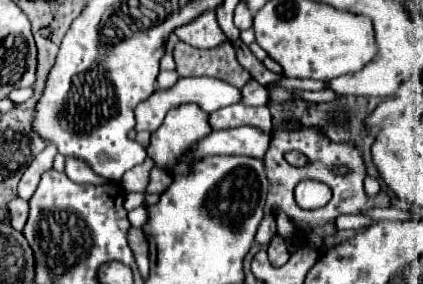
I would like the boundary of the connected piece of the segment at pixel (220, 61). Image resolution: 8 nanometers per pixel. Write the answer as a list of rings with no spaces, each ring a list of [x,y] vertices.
[[[179,41],[175,45],[173,57],[179,77],[215,77],[221,81],[229,81],[229,85],[237,85],[237,89],[243,89],[243,85],[251,79],[249,71],[243,69],[237,61],[237,53],[231,41],[225,41],[221,43],[221,47],[209,51]]]

